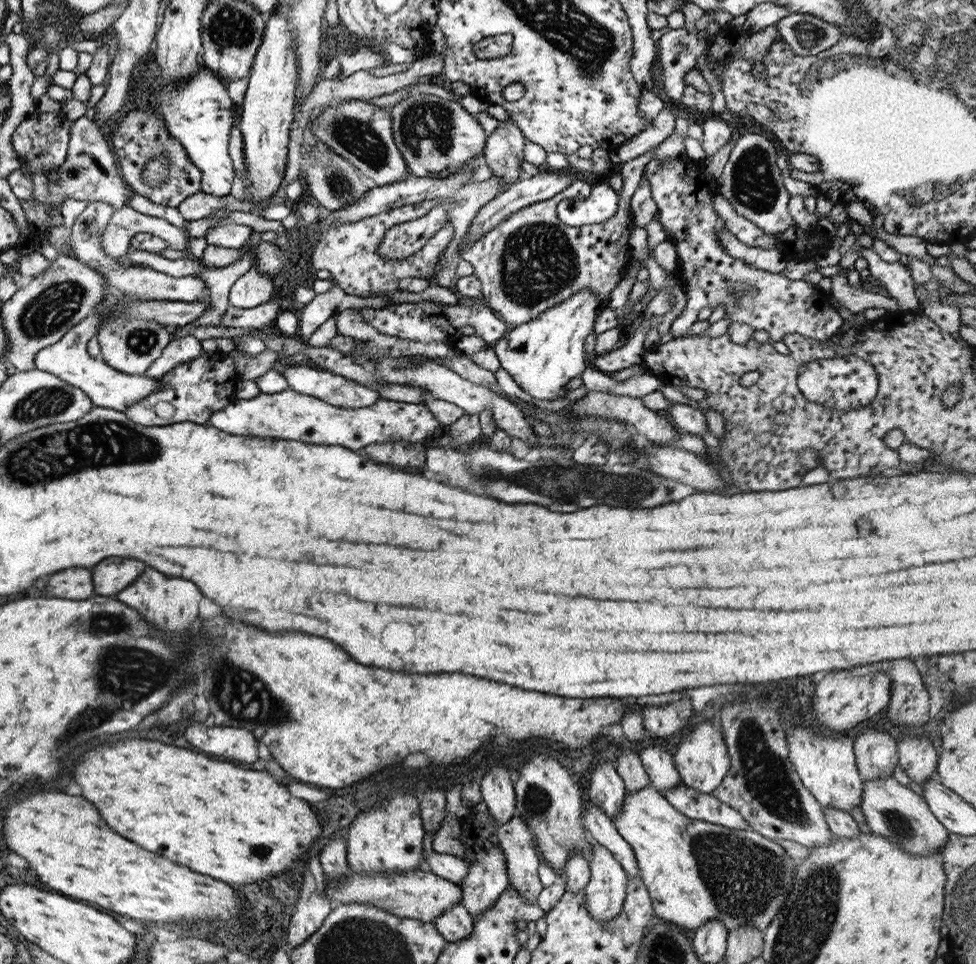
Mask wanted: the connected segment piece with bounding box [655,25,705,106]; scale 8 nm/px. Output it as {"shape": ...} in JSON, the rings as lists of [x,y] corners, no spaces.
{"shape":[[[685,25],[679,29],[669,29],[655,43],[658,64],[662,67],[659,81],[663,98],[674,106],[683,95],[685,74],[695,67],[705,45],[696,32],[689,33]]]}

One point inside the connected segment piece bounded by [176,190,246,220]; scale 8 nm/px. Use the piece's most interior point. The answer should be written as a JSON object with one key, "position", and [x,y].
{"position":[197,206]}

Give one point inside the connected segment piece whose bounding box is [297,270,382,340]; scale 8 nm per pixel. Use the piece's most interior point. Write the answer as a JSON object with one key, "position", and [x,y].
{"position":[322,306]}

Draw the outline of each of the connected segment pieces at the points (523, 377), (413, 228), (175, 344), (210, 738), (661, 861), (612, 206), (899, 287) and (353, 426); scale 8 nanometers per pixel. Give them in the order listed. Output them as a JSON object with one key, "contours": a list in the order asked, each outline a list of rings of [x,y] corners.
{"contours":[[[[581,289],[558,305],[545,309],[535,318],[510,327],[503,338],[491,344],[500,368],[511,376],[523,392],[537,400],[554,402],[556,398],[570,393],[563,386],[583,372],[583,343],[592,332],[597,315],[603,307],[589,289]]],[[[435,206],[425,216],[388,228],[377,247],[377,254],[391,261],[415,255],[418,250],[438,231],[450,229],[446,212]]],[[[193,335],[170,339],[161,355],[157,357],[143,372],[145,378],[158,378],[177,364],[183,364],[192,358],[201,356],[203,352],[200,340]]],[[[187,720],[183,724],[183,738],[199,748],[201,752],[211,752],[213,756],[223,756],[239,762],[255,762],[257,760],[257,748],[255,738],[241,728],[229,728],[229,726],[213,726],[207,728],[197,721]]],[[[650,785],[626,792],[612,823],[616,832],[632,848],[638,876],[651,899],[653,916],[678,926],[687,934],[693,934],[702,922],[711,919],[723,921],[727,932],[739,925],[749,925],[763,932],[777,914],[791,886],[795,860],[775,841],[750,829],[732,830],[687,818]]],[[[599,182],[590,188],[585,200],[561,200],[556,207],[556,216],[561,224],[602,224],[617,211],[617,192],[607,183]]],[[[858,247],[858,257],[865,258],[866,268],[872,278],[877,279],[884,285],[890,297],[898,302],[899,313],[916,312],[919,308],[917,301],[917,288],[913,287],[910,270],[898,260],[885,262],[871,247]]],[[[289,388],[273,394],[259,393],[250,399],[233,399],[221,410],[211,413],[207,424],[237,436],[337,445],[356,452],[362,451],[367,445],[387,441],[424,444],[437,427],[445,427],[433,418],[431,411],[423,404],[407,404],[379,398],[371,406],[347,409],[330,405],[307,394],[299,394]]]]}

